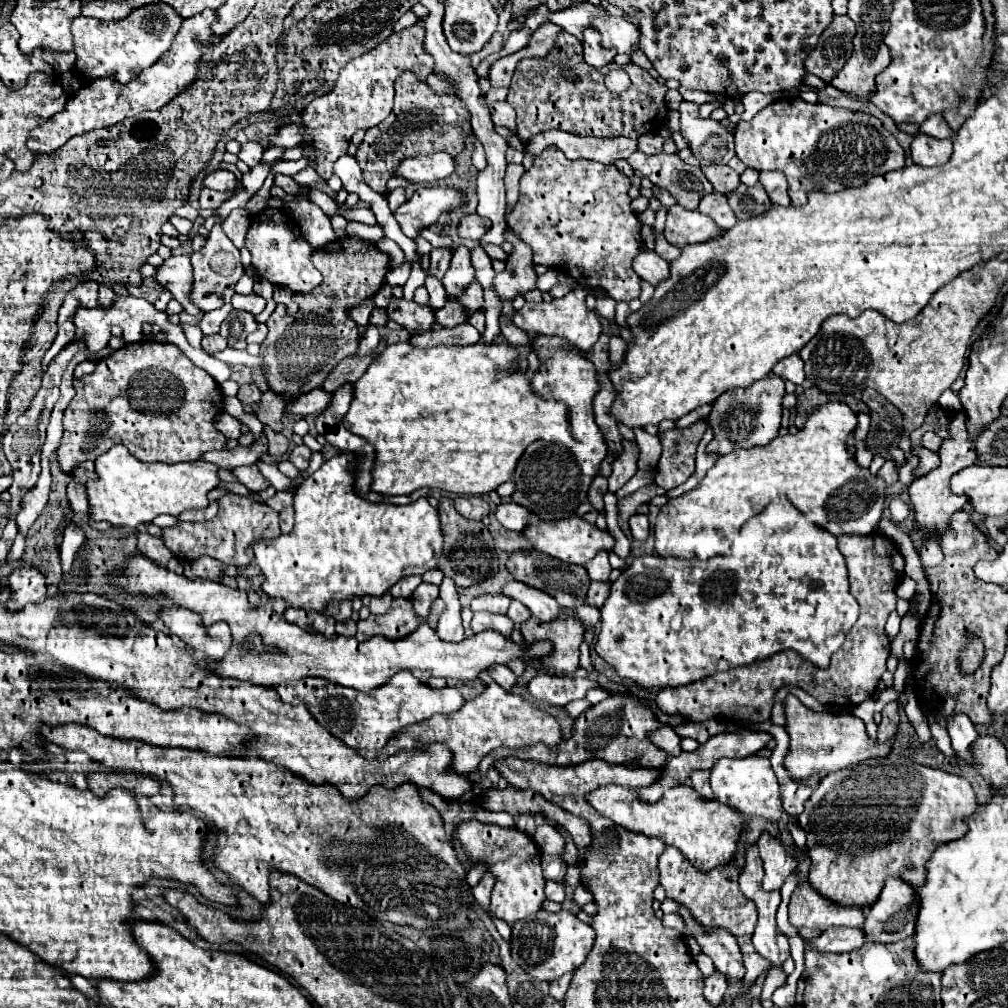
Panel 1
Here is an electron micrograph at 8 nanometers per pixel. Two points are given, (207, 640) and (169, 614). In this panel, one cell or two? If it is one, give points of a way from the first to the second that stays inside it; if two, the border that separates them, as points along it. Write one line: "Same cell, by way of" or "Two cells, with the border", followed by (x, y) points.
Same cell, by way of (199, 634)

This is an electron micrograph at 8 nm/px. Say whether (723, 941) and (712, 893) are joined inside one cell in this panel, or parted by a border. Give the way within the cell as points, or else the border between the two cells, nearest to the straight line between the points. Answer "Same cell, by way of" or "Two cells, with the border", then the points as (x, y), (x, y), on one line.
Two cells, with the border (667, 898), (688, 907), (693, 918), (706, 929), (714, 929), (715, 926), (718, 926), (736, 936), (745, 967), (745, 977), (743, 979)

